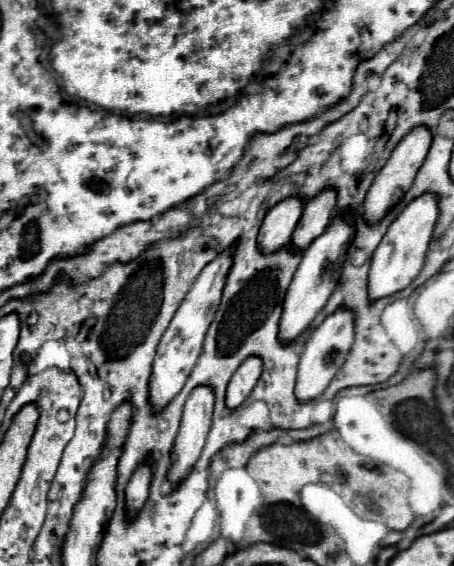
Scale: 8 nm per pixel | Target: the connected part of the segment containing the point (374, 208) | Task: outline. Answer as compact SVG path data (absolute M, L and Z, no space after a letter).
M416 127L416 129L412 129L412 131L396 145L396 149L392 151L390 159L386 161L386 165L382 167L382 171L376 175L376 179L374 179L372 187L368 189L366 199L364 199L364 203L362 203L362 217L364 217L364 221L366 221L368 225L380 223L382 217L384 217L384 215L404 197L404 193L410 189L416 171L420 169L420 165L422 165L424 159L426 159L430 141L432 141L432 135L430 135L428 127Z

